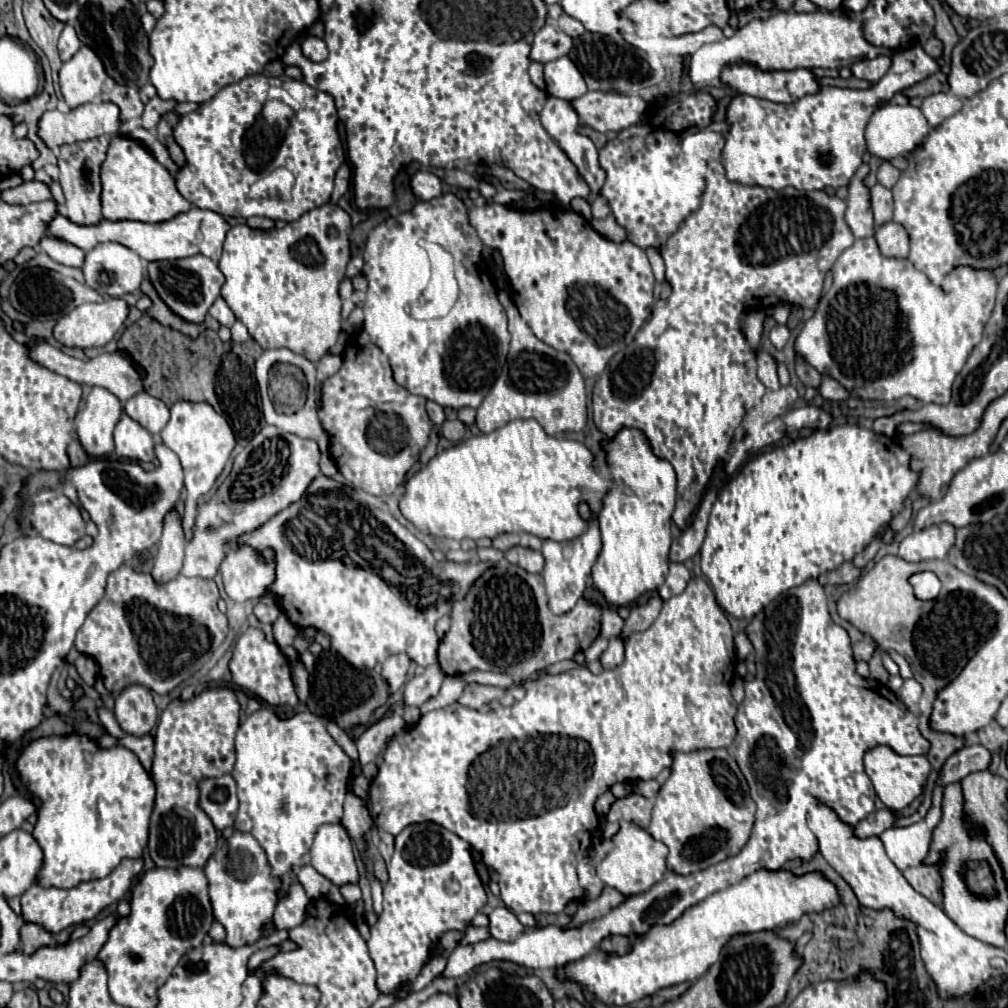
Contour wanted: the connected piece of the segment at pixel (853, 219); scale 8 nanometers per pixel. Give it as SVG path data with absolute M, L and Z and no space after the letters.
M861 164L857 174L851 178L847 186L847 212L845 222L849 224L855 238L867 238L873 236L873 212L869 202L869 188L865 186L863 178L867 176L869 166Z

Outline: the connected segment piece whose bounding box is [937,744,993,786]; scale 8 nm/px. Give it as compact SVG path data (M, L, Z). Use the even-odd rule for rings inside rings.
M965 744L959 752L955 752L943 764L943 770L937 778L939 784L953 784L961 782L967 774L977 770L987 770L991 766L991 752L981 744Z

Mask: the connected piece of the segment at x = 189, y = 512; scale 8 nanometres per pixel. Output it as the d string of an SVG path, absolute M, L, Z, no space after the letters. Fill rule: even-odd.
M175 402L171 406L171 418L167 426L161 430L161 440L181 458L181 466L185 472L187 500L183 508L183 530L185 538L191 540L191 528L195 524L195 504L201 494L207 494L215 484L217 476L223 472L229 454L233 452L237 440L233 436L227 420L217 414L209 404L193 404L193 402Z

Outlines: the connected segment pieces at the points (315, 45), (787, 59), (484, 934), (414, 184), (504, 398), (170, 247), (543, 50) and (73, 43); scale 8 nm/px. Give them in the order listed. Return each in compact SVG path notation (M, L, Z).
M307 36L301 48L303 48L303 54L313 62L323 62L327 58L327 46L317 36Z
M773 12L767 20L751 20L739 28L731 38L699 48L687 66L685 80L693 84L719 80L721 68L729 62L749 62L761 70L793 70L793 68L841 68L857 60L889 54L891 50L873 46L863 36L861 20L849 18L839 12Z
M471 926L469 930L467 930L467 936L463 938L463 944L471 944L471 942L481 942L481 940L485 940L485 938L489 938L491 934L489 934L489 928L475 928L475 926Z
M417 172L411 178L411 190L419 200L441 196L441 180L431 172Z
M499 292L499 302L509 316L511 348L501 376L477 408L477 428L487 434L505 426L509 420L535 418L551 436L561 432L581 432L587 422L587 392L581 372L569 354L551 348L531 332L507 292Z
M191 208L189 212L183 212L175 218L171 218L167 222L159 222L159 224L145 224L145 222L131 222L131 220L123 220L123 222L101 220L97 226L77 226L73 222L69 222L65 216L57 214L57 218L51 220L47 234L55 236L55 238L63 238L63 240L79 246L85 252L89 252L93 246L97 246L101 242L119 242L119 244L131 248L133 252L137 252L147 262L177 260L177 258L187 258L187 256L195 256L195 254L205 254L213 262L219 262L223 240L225 240L225 234L229 228L231 226L227 224L227 220L221 214L217 214L213 210Z
M547 22L537 34L535 34L535 46L531 44L531 54L529 60L535 62L551 62L557 60L565 54L569 54L573 46L573 40L553 22Z
M65 26L65 30L61 32L61 38L59 38L59 56L63 62L67 62L69 58L73 58L73 54L77 54L77 50L81 48L81 42L75 34L75 28L73 26Z

